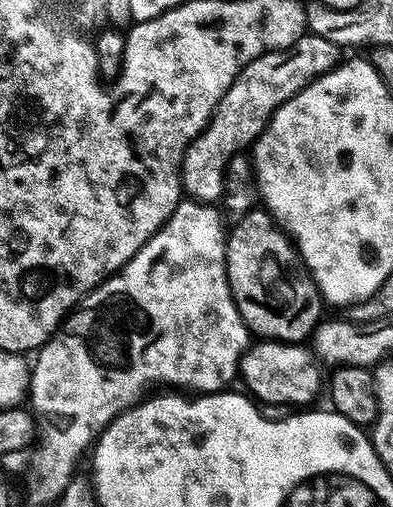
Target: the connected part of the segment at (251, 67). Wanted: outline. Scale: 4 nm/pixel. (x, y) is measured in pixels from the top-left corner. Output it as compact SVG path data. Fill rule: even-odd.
M307 34L284 50L269 52L248 62L248 66L244 66L242 73L236 78L236 82L232 82L232 86L224 94L224 98L220 98L206 129L186 147L186 157L182 159L181 171L185 195L199 202L221 201L226 186L226 167L229 160L253 145L261 132L266 129L266 124L272 119L276 109L284 101L292 98L301 88L308 86L318 76L337 68L340 63L338 54L340 54L340 48L337 45L325 38Z

